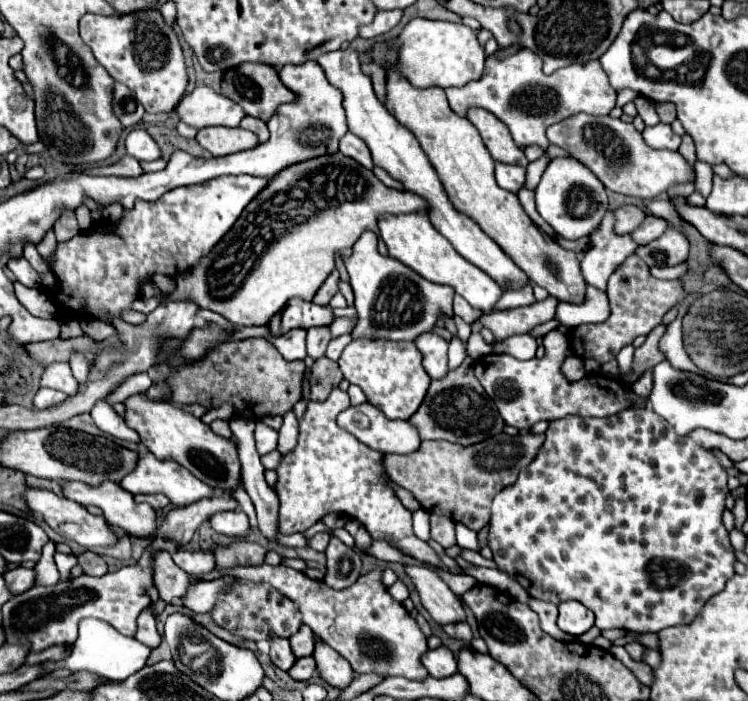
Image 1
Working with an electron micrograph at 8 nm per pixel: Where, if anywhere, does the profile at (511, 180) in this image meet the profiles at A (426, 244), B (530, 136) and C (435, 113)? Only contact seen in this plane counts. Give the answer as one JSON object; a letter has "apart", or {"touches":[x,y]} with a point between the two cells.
{"A":"apart","B":"apart","C":{"touches":[498,184]}}

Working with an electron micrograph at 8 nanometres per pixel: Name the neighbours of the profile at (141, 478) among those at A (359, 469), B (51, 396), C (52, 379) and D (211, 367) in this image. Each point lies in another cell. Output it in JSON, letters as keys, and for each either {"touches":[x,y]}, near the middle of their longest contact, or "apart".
{"A":"apart","B":"apart","C":"apart","D":"apart"}

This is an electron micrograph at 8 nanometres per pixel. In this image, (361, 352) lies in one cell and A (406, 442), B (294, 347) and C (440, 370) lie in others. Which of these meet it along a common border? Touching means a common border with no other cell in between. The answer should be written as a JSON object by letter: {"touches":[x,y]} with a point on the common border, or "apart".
{"A":{"touches":[383,413]},"B":"apart","C":{"touches":[421,360]}}

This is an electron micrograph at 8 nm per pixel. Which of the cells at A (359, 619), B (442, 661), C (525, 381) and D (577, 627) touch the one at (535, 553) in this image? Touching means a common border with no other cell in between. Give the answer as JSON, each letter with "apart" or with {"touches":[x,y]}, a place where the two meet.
{"A":"apart","B":"apart","C":{"touches":[597,416]},"D":{"touches":[584,605]}}

